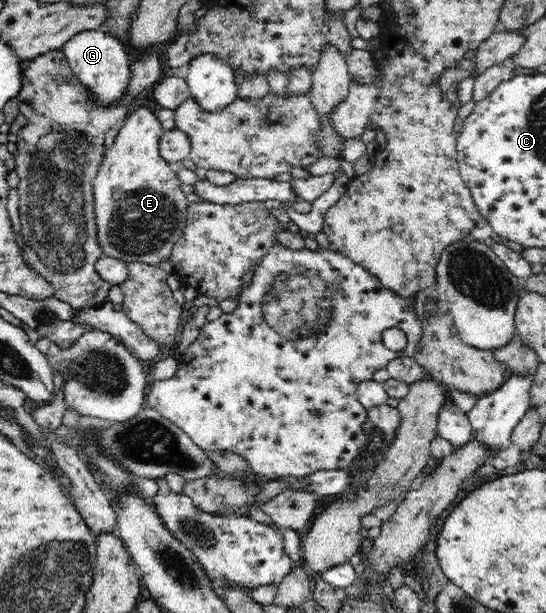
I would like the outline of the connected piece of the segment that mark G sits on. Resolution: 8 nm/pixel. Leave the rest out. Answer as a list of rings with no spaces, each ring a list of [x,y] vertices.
[[[103,29],[87,30],[75,34],[61,48],[71,70],[79,79],[80,85],[91,94],[91,101],[97,106],[114,106],[128,90],[130,85],[130,59],[125,42]]]

